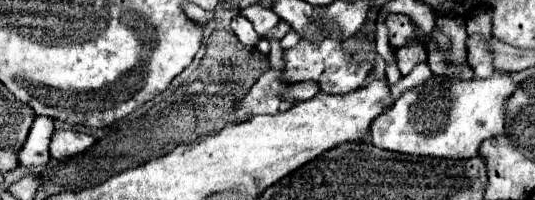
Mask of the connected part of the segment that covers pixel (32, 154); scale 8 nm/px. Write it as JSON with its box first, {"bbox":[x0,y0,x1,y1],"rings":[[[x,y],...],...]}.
{"bbox":[17,117,55,167],"rings":[[[35,117],[29,135],[25,139],[25,145],[17,151],[19,165],[31,167],[31,165],[43,165],[49,161],[49,141],[55,131],[51,117]]]}

